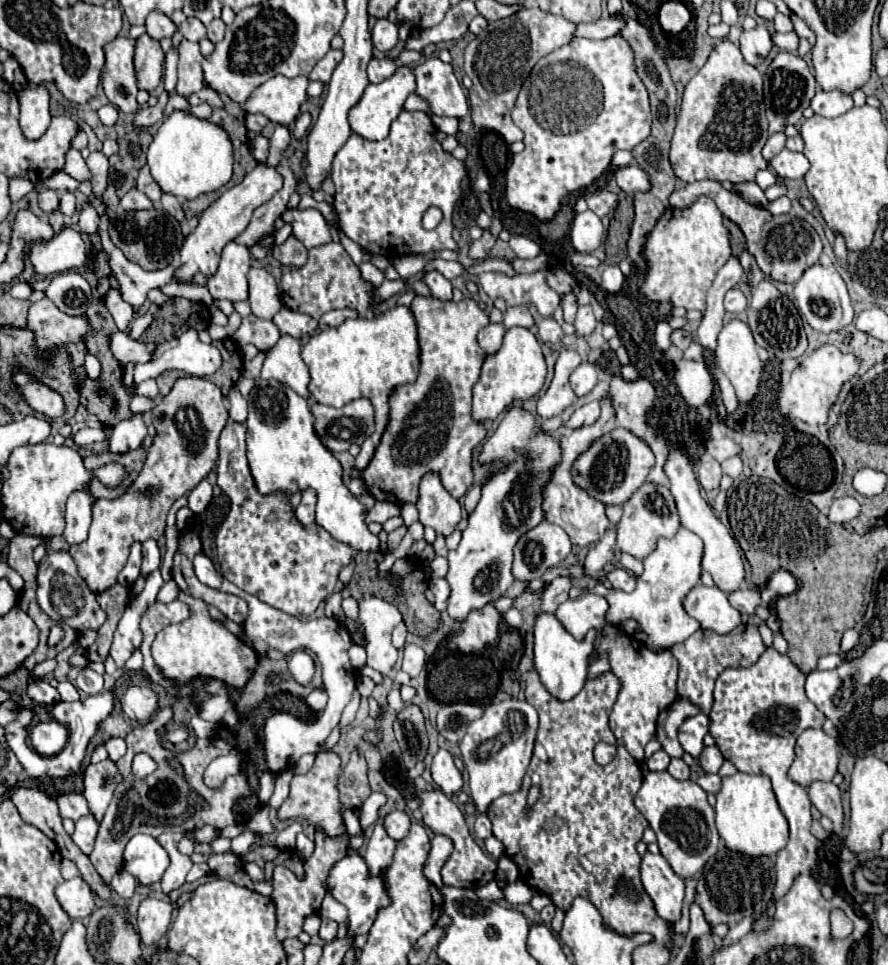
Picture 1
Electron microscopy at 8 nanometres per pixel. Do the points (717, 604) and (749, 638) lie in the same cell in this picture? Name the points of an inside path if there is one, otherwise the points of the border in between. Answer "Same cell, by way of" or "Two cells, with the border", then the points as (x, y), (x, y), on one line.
Two cells, with the border (700, 629), (712, 630), (717, 634), (723, 635), (729, 634), (729, 632), (734, 631), (735, 628), (738, 628), (742, 624)

